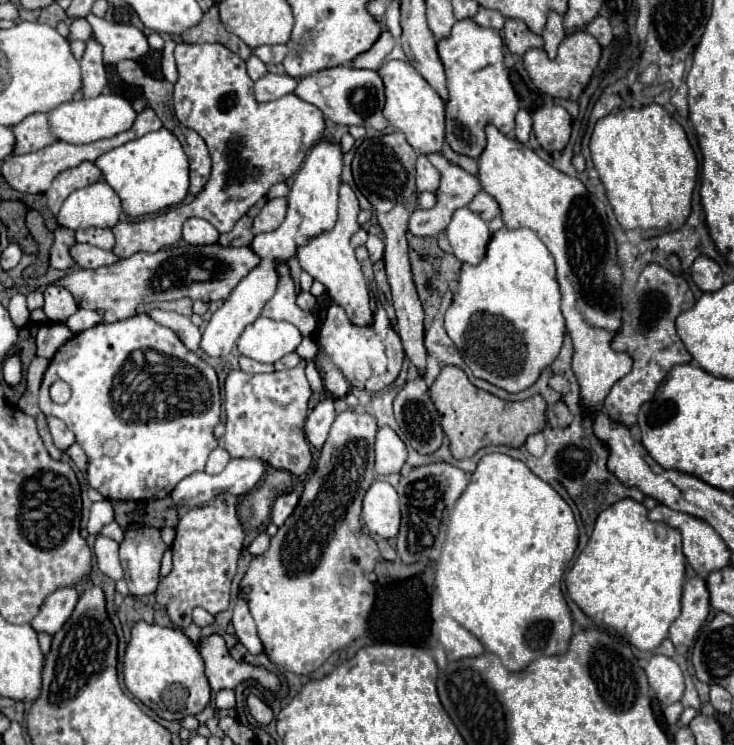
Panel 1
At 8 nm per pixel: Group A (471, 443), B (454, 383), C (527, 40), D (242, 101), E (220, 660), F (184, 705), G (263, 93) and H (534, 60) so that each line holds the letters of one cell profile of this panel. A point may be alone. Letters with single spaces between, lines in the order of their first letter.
A B
C
D
E
F
G
H

